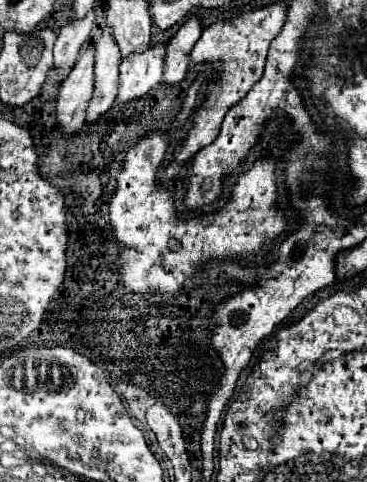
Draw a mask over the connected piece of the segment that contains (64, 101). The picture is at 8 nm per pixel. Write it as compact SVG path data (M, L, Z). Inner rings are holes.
M88 44L88 48L82 50L72 72L60 86L56 120L58 120L58 126L68 134L78 132L86 120L84 114L86 114L88 102L92 100L94 56L96 56L94 44Z

